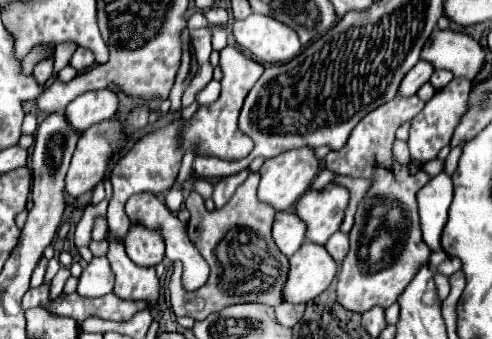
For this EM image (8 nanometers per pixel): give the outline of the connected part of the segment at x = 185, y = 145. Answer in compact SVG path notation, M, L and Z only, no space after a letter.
M226 46L220 52L220 68L224 72L224 78L222 78L222 92L216 102L212 102L210 106L200 106L196 110L196 114L190 120L186 120L184 124L182 124L182 118L176 118L174 122L142 136L112 168L110 180L114 186L114 194L108 204L110 238L124 242L130 227L130 220L127 215L124 215L124 205L132 194L140 194L140 192L164 194L172 188L172 184L178 176L180 164L182 164L182 156L188 148L194 148L198 156L212 154L212 156L216 156L220 160L228 160L228 162L242 160L252 152L254 142L246 134L240 132L238 114L242 110L242 102L244 102L246 94L256 84L256 80L262 76L264 66L252 58L246 58L240 50Z

